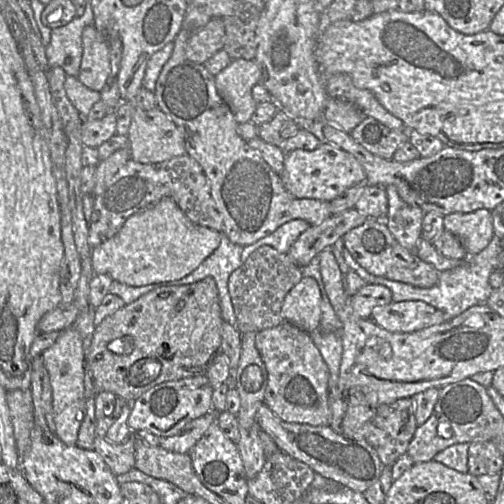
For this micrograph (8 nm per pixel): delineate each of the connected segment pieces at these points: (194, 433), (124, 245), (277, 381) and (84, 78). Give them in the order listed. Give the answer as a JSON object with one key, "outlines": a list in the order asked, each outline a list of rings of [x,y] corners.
{"outlines":[[[[211,411],[190,421],[173,436],[162,437],[158,446],[176,453],[189,453],[207,429],[216,422],[216,412]]],[[[163,197],[156,205],[131,215],[111,238],[95,243],[91,261],[95,274],[106,274],[113,280],[130,286],[145,286],[179,280],[194,271],[221,242],[223,233],[192,223],[172,197]]],[[[289,322],[257,332],[256,348],[267,370],[264,403],[289,423],[329,426],[329,370],[311,335]]],[[[93,24],[84,29],[82,40],[83,53],[77,78],[86,87],[100,92],[111,73],[109,42]]]]}

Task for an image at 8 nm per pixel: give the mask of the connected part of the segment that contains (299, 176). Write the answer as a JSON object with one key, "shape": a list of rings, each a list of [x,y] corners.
{"shape":[[[323,142],[315,150],[296,149],[286,153],[281,180],[285,189],[296,198],[330,202],[347,189],[367,184],[367,176],[359,161],[334,144]]]}

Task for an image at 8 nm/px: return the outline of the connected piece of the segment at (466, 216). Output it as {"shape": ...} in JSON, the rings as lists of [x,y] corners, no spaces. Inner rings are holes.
{"shape":[[[487,209],[444,215],[443,224],[461,241],[468,255],[481,252],[495,235],[492,212]]]}

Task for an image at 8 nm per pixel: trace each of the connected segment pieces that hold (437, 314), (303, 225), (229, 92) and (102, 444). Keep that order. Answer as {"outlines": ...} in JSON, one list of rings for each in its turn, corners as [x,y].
{"outlines":[[[[392,301],[375,307],[371,320],[387,331],[409,333],[441,324],[448,320],[448,316],[424,301]]],[[[302,219],[288,221],[270,235],[253,244],[243,246],[242,260],[244,261],[254,250],[261,246],[271,246],[281,254],[288,254],[296,239],[310,226],[308,222]]],[[[233,59],[214,77],[216,90],[229,106],[236,122],[249,122],[257,107],[252,89],[261,79],[261,70],[256,61]]],[[[97,436],[93,451],[97,452],[110,470],[117,476],[135,468],[136,438],[130,436],[124,443],[109,442]]]]}

